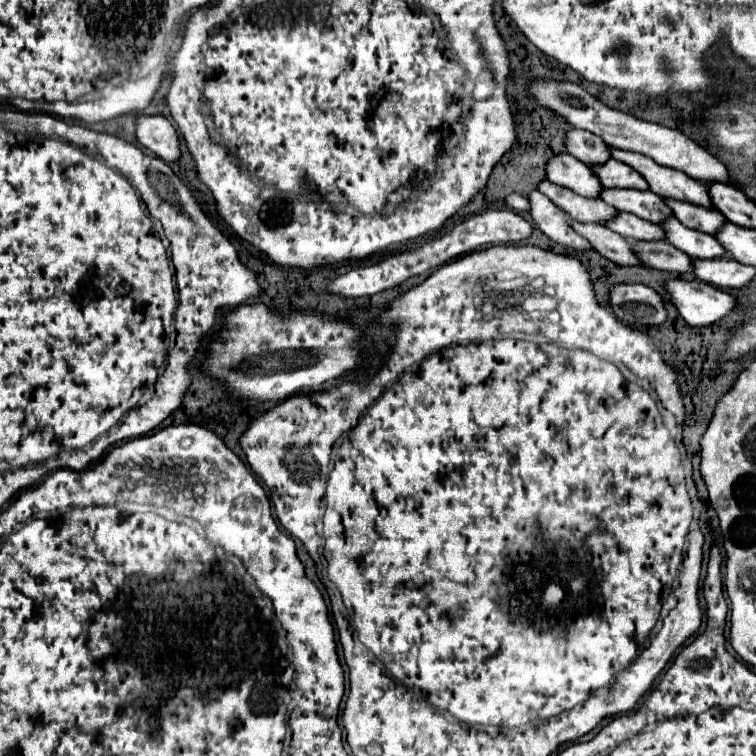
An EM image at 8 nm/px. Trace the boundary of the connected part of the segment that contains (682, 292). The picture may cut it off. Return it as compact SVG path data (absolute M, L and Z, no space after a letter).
M668 280L666 288L680 316L690 326L710 326L722 320L734 306L736 298L702 280Z

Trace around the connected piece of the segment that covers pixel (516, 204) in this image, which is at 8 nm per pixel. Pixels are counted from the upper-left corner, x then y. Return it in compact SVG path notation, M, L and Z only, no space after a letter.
M519 194L507 196L505 202L510 209L515 210L516 212L528 211L530 209L528 198Z

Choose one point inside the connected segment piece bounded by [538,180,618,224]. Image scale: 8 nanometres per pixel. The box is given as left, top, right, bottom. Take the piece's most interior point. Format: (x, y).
(580, 208)

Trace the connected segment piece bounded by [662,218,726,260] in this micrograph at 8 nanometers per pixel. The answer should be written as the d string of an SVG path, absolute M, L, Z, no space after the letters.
M676 218L664 220L662 226L668 232L668 242L674 244L678 250L686 252L692 258L714 260L714 258L726 256L724 246L720 242L716 242L714 236L708 236L704 232L696 232L696 230L684 228Z

